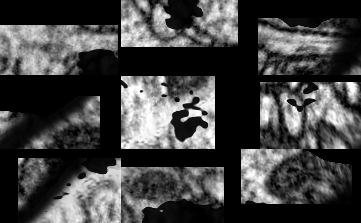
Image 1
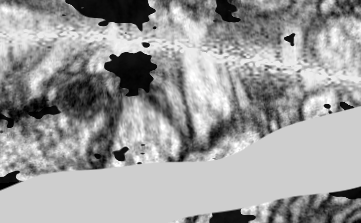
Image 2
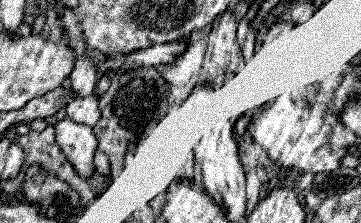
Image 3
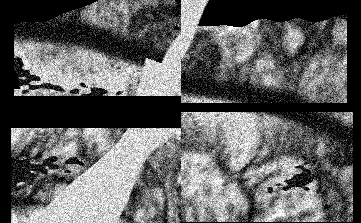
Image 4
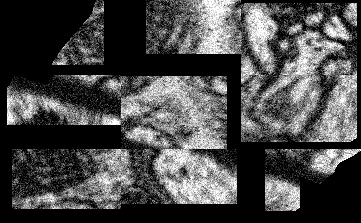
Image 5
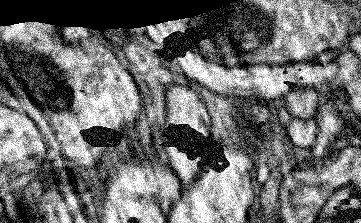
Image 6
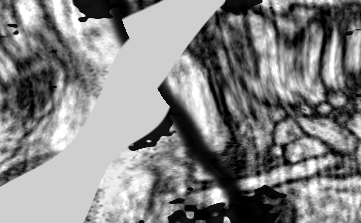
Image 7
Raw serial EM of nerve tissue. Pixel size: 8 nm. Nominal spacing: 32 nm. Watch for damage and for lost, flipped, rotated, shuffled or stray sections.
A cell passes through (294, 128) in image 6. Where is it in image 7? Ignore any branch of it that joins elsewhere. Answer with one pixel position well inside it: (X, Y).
(287, 130)

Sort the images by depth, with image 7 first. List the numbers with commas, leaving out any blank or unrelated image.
7, 5, 6, 1, 4, 3, 2

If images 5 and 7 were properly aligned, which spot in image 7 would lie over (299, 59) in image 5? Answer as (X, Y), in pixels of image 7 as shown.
(291, 86)

